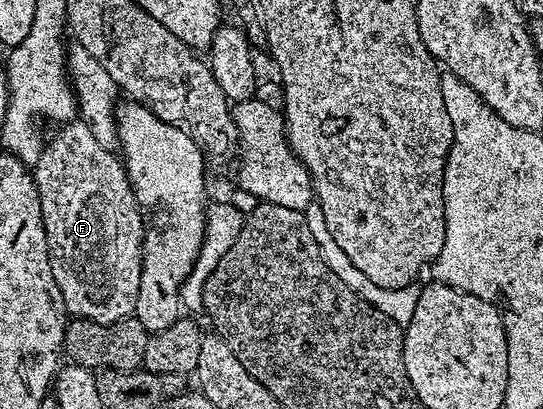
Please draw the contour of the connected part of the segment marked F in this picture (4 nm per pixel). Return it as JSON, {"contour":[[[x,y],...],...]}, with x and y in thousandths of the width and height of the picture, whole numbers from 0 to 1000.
{"contour":[[[136,291],[107,315],[112,318],[98,337],[81,347],[77,374],[57,413],[72,467],[94,663],[129,778],[151,775],[192,795],[212,790],[228,775],[243,775],[256,731],[260,606],[271,557],[263,513],[245,477],[221,381],[208,364],[193,364],[190,350],[168,330],[155,296]]]}

